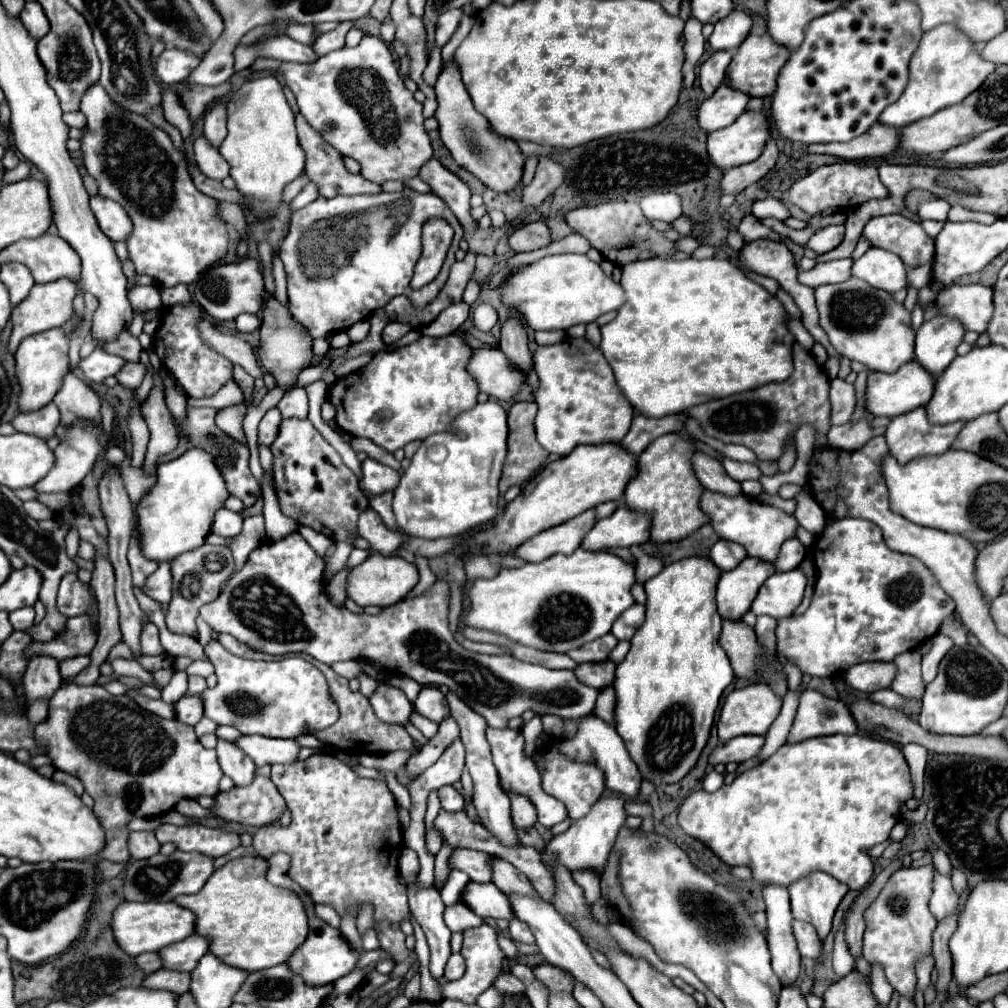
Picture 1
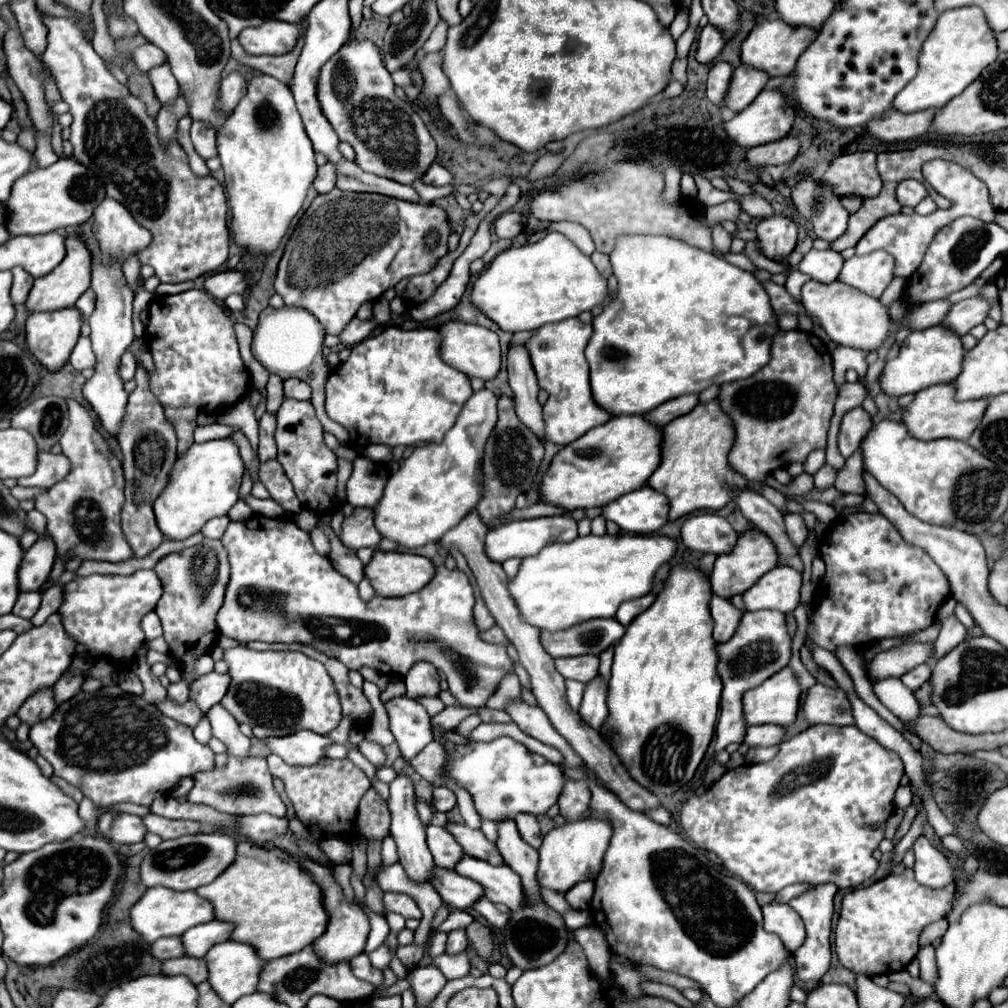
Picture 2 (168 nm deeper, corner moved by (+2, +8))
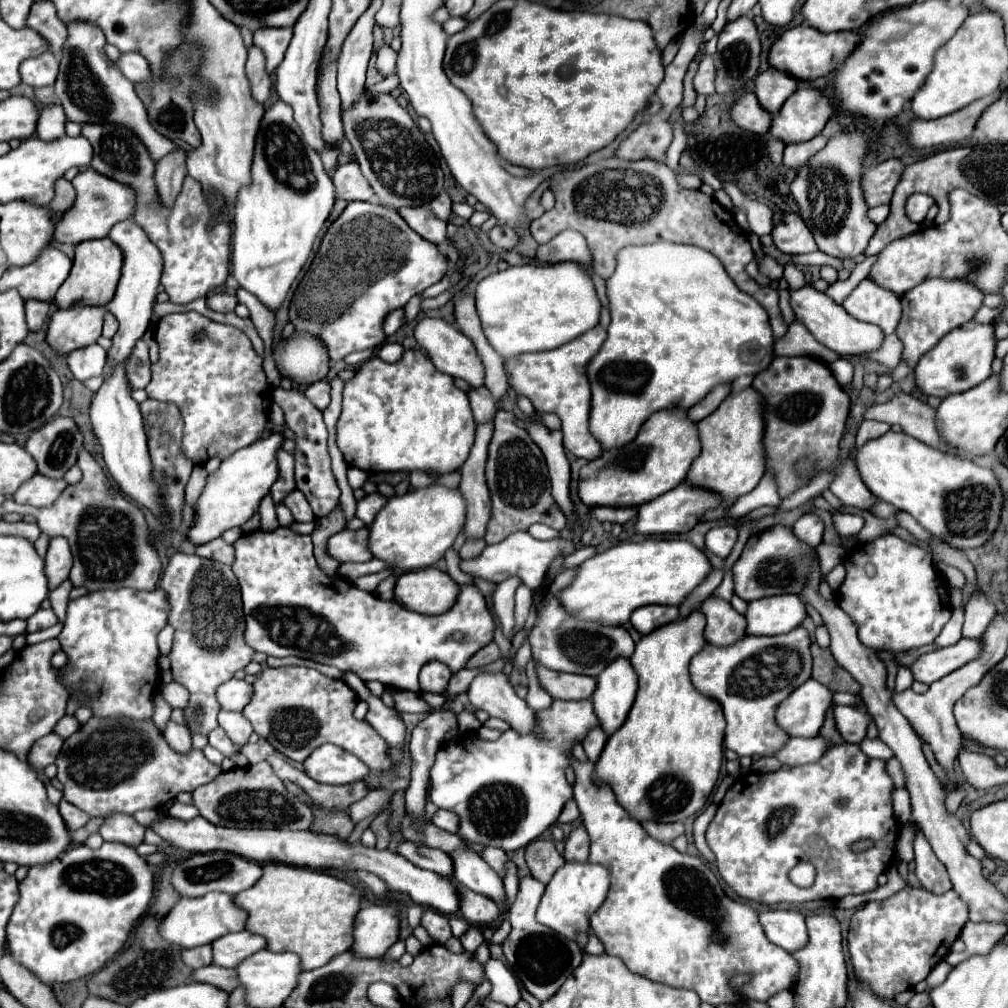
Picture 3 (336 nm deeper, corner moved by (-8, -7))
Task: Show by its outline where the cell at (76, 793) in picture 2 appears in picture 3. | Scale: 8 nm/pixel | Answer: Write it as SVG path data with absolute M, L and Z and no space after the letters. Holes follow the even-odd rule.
M61 801L59 803L59 813L61 813L61 817L63 817L63 821L65 821L65 825L67 825L69 831L75 831L75 829L83 827L89 821L89 815L87 813L79 811L71 803L67 805L67 801Z

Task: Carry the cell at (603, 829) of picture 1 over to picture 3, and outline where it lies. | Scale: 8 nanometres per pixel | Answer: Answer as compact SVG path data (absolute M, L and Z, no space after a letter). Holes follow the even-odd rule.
M565 863L551 879L537 909L537 921L584 948L589 941L591 915L603 905L609 891L609 871L593 863Z

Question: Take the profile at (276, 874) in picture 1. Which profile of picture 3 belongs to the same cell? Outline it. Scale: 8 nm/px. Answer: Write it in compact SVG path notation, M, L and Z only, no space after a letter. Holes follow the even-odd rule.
M399 903L363 907L355 919L355 955L383 957L399 939Z

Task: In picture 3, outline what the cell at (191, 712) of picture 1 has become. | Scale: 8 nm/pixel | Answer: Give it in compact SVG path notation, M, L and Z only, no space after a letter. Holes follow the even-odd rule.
M231 679L223 683L217 691L217 699L221 703L221 709L225 711L243 711L243 707L253 697L253 685L243 679Z

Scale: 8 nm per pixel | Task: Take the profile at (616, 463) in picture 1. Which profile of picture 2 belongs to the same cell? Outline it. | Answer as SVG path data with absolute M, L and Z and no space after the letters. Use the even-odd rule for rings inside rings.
M613 416L609 422L591 428L587 434L559 450L539 484L539 500L567 512L601 508L625 492L637 490L657 468L659 428L645 424L643 416Z

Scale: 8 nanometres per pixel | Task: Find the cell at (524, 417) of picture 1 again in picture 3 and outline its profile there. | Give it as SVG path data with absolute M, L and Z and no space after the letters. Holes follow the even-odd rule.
M505 409L495 415L495 433L485 471L491 491L491 519L485 533L487 545L499 543L515 531L525 531L533 523L543 523L557 531L563 531L567 525L565 515L559 511L555 499L551 499L549 471L541 449L533 443L525 429L513 423L513 419L515 415Z

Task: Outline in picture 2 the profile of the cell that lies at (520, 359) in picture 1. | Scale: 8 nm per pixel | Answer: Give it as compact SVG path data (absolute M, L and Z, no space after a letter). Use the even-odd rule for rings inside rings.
M515 344L509 348L507 370L509 370L509 384L515 392L515 408L519 420L543 440L543 416L541 416L541 404L537 402L539 386L525 344Z

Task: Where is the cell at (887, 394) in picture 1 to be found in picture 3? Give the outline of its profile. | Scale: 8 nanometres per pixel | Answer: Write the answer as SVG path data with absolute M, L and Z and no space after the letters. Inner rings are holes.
M969 321L959 329L949 331L927 355L919 359L919 365L915 369L917 389L925 395L947 397L953 393L963 393L983 383L993 373L991 365L995 359L995 345L997 345L997 337L993 323Z

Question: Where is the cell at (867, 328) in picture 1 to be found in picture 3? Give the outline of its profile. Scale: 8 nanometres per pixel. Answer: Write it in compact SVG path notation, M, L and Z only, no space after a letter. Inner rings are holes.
M805 283L799 289L789 291L791 293L791 309L795 313L795 319L807 327L807 331L827 349L839 353L839 355L859 355L865 351L875 351L883 343L883 331L871 323L857 321L851 317L841 305L837 305L833 299L829 299L825 293L813 289L809 283Z

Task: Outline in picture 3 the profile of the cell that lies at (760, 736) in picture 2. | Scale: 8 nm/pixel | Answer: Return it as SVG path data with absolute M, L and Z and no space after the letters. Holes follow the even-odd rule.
M791 737L783 751L779 751L775 757L785 765L785 767L795 767L795 765L807 765L807 763L817 763L829 749L829 741L819 737L803 739L803 737Z

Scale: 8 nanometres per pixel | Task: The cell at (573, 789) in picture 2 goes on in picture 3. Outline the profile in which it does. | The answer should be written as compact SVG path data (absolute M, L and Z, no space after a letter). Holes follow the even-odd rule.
M577 827L565 841L565 861L585 863L587 859L589 859L589 835L583 827Z

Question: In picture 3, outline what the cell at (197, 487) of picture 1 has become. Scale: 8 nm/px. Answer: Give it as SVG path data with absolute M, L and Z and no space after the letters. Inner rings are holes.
M271 433L267 439L261 439L237 453L233 457L225 459L221 467L209 475L207 487L197 503L197 525L189 533L191 543L201 545L209 539L221 537L225 529L241 527L245 521L253 517L255 511L259 511L259 505L263 497L269 495L271 485L279 477L279 465L277 465L277 451L281 449L285 437L281 433Z

